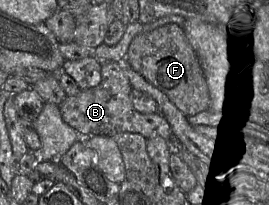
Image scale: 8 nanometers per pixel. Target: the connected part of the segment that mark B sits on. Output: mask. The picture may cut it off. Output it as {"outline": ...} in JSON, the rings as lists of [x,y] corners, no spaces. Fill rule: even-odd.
{"outline":[[[102,62],[101,82],[93,88],[81,90],[74,96],[66,96],[59,105],[62,119],[81,137],[113,136],[118,133],[130,132],[141,134],[147,139],[162,137],[170,141],[175,140],[172,126],[161,111],[142,113],[134,108],[131,90],[128,75],[119,62]]]}

